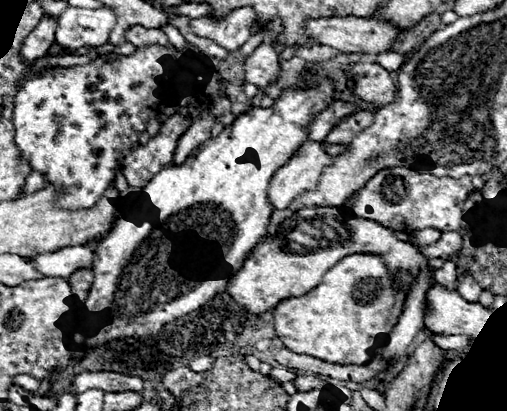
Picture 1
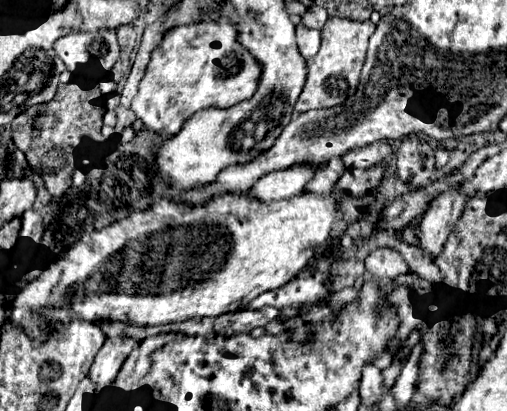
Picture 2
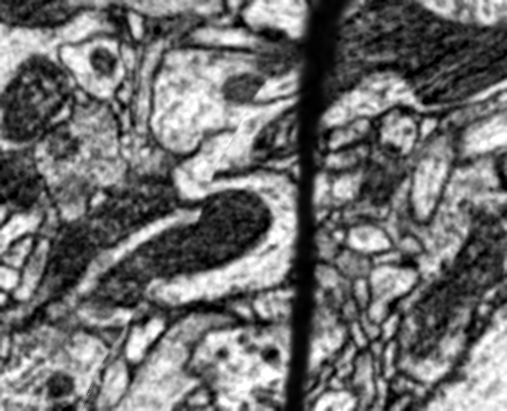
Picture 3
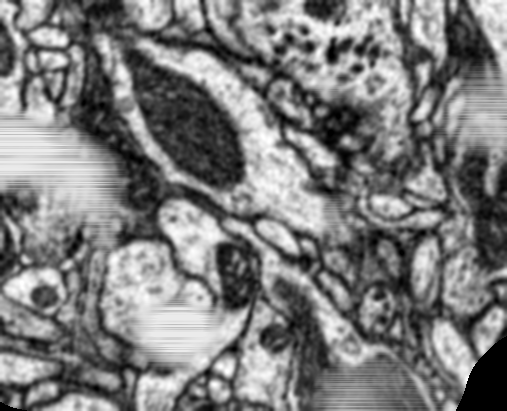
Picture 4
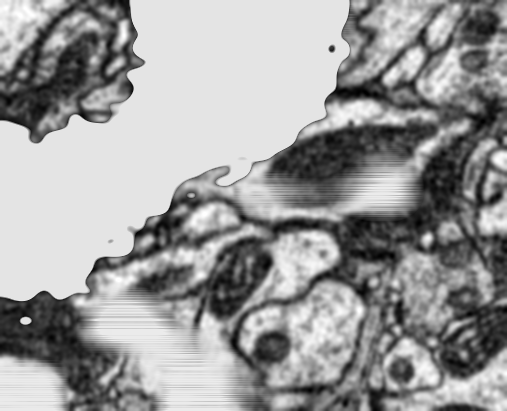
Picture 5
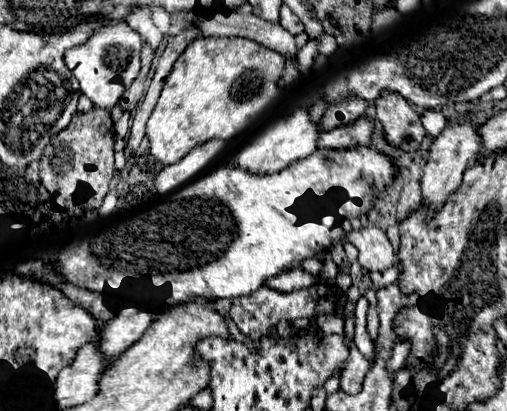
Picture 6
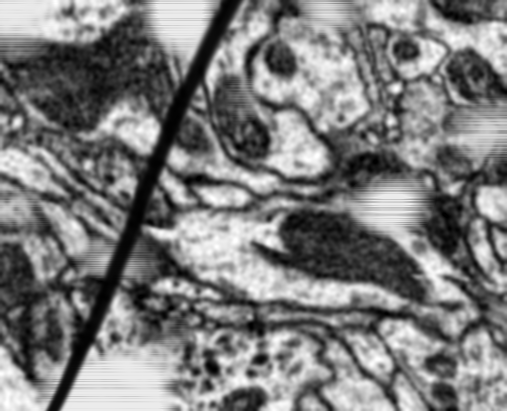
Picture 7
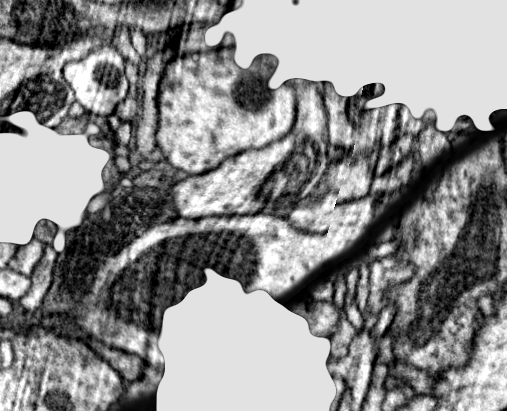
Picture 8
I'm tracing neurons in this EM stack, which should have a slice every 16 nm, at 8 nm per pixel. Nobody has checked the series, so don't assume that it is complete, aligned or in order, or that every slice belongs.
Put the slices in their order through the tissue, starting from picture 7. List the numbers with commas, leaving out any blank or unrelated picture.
7, 2, 4, 5, 3, 1, 8, 6

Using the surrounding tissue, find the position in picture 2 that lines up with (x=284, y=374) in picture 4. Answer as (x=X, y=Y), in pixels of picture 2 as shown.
(x=360, y=58)

